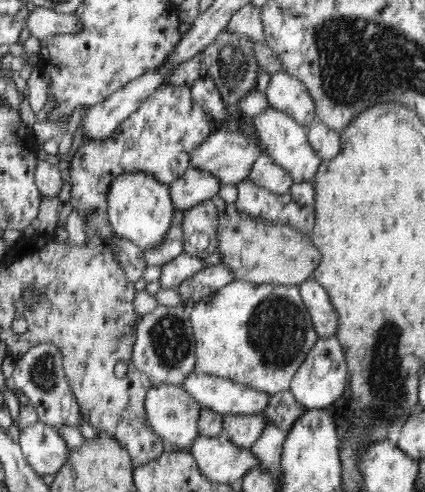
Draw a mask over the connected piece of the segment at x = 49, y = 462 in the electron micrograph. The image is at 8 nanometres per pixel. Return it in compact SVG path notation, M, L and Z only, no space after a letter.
M40 421L20 431L19 445L28 465L40 476L58 473L70 453L58 429Z

